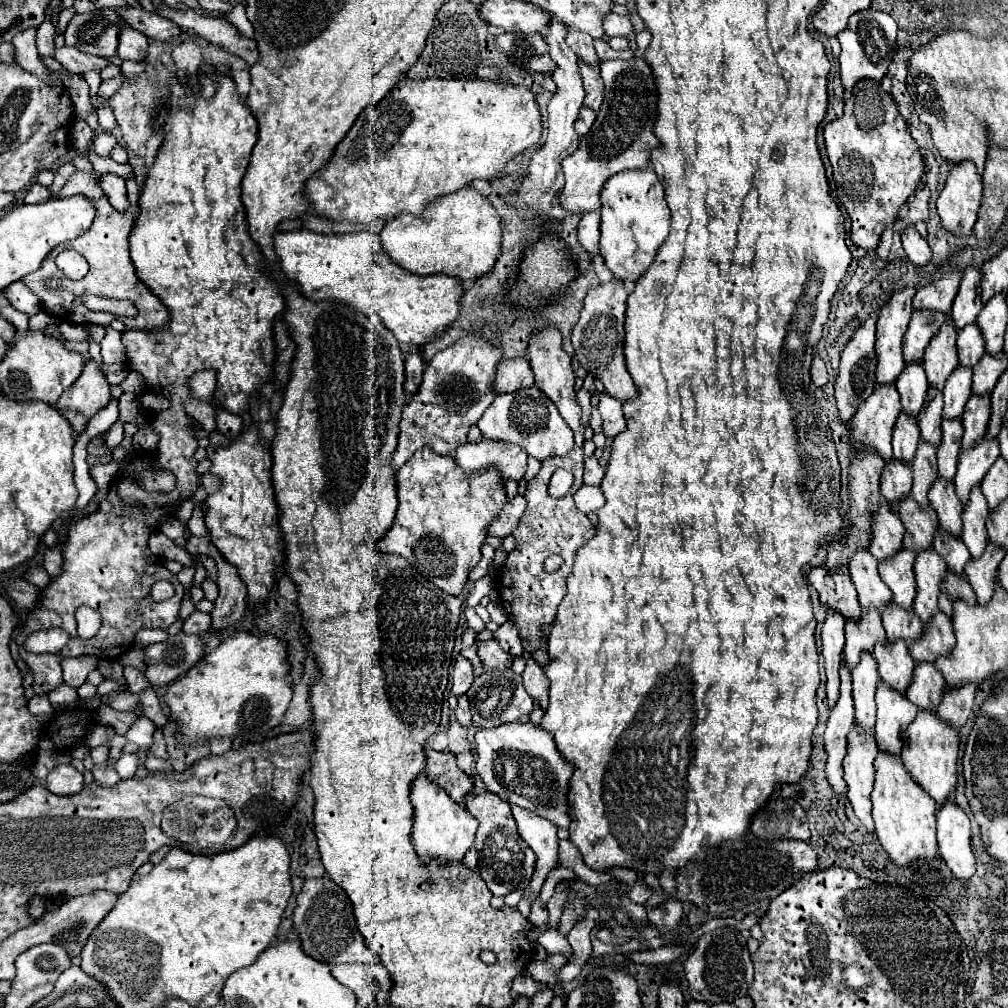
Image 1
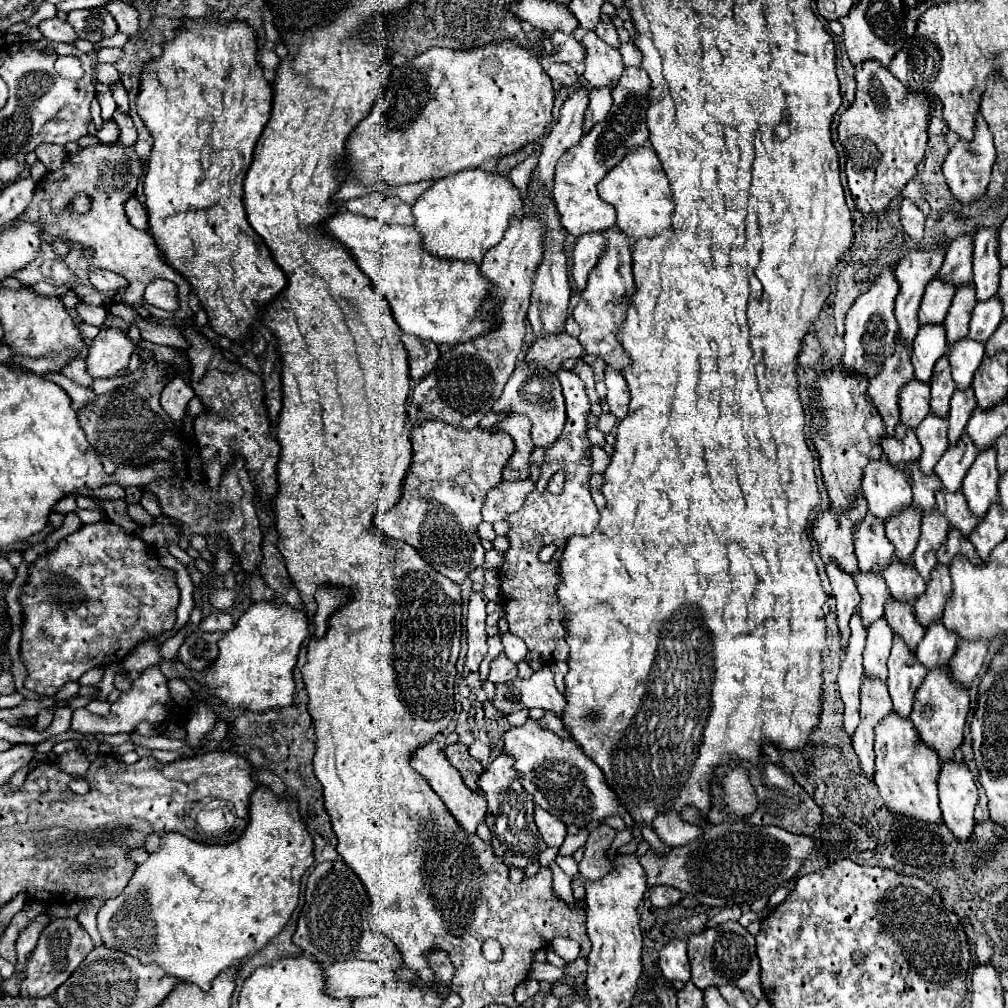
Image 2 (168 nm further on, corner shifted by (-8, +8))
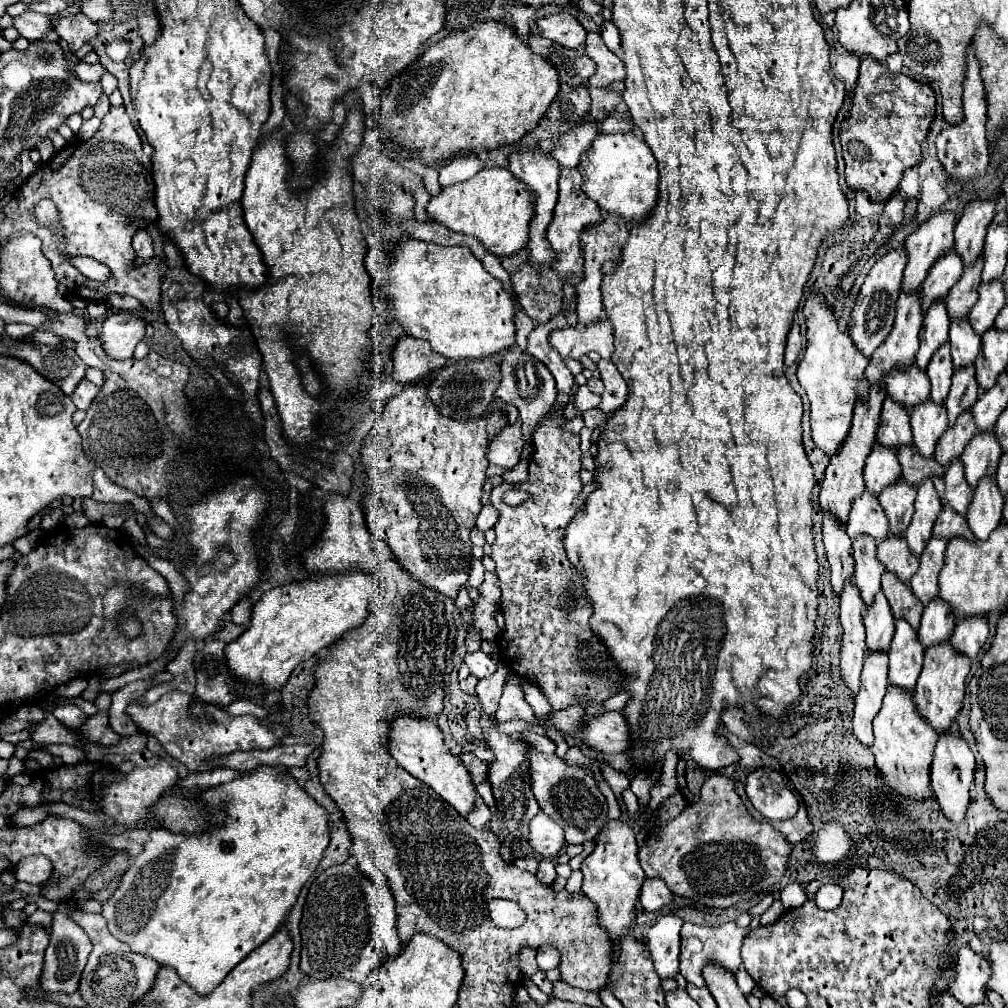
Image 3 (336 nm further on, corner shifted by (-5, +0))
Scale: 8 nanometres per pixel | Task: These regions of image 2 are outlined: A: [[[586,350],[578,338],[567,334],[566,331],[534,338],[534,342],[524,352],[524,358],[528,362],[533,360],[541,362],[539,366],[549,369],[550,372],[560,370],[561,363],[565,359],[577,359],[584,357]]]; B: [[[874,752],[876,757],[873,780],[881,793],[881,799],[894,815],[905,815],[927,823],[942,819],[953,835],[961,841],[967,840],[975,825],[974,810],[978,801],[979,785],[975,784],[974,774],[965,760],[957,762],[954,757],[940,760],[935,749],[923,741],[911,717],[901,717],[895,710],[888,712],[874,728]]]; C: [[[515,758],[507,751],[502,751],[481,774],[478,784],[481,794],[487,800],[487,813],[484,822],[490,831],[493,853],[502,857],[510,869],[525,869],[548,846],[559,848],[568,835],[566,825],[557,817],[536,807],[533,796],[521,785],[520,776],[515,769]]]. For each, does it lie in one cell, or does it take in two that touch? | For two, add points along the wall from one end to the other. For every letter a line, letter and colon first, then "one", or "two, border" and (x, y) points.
A: one
B: two, border (942, 761), (936, 779), (942, 818)
C: two, border (535, 806), (533, 808), (534, 823), (547, 846)

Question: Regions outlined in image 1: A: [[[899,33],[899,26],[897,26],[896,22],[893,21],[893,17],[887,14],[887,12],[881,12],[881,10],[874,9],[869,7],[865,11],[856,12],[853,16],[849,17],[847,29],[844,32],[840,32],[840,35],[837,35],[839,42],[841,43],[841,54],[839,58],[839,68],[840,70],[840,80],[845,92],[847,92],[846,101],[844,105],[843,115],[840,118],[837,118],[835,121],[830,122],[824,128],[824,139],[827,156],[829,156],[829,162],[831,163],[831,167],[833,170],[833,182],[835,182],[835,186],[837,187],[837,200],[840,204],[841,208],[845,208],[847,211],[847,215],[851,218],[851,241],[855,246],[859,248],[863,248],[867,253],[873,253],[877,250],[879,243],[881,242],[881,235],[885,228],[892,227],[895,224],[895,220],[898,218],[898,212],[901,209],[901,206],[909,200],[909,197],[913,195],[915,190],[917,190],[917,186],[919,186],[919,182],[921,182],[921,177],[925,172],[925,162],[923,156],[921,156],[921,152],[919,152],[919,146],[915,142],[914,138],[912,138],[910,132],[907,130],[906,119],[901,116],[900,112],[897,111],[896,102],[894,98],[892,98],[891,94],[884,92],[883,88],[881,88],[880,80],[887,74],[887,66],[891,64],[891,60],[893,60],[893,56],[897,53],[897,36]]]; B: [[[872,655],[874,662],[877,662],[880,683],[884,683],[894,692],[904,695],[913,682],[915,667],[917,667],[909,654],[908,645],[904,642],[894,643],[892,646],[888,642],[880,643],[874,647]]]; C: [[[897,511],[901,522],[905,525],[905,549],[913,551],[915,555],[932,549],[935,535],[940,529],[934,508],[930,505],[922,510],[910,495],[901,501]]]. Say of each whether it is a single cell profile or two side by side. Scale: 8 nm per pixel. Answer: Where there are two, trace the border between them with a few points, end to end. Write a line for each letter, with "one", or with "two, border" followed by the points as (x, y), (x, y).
A: two, border (879, 82), (872, 79), (861, 80), (848, 93)
B: one
C: one

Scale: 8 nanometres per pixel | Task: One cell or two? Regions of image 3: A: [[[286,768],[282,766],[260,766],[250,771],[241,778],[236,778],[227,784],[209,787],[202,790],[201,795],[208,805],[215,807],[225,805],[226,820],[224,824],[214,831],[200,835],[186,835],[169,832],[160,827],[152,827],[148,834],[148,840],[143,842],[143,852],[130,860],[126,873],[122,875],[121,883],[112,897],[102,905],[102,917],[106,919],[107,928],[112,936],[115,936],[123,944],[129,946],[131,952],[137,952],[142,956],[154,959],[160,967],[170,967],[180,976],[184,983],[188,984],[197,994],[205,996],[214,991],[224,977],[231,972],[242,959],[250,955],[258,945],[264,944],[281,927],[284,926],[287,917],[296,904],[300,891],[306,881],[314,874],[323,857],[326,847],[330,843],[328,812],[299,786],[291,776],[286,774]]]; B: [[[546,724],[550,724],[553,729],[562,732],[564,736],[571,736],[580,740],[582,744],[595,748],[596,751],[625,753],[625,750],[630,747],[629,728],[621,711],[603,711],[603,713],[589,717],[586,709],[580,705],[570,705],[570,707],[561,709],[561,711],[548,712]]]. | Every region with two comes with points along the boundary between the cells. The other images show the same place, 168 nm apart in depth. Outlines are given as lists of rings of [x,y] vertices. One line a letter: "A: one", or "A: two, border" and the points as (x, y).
A: one
B: one

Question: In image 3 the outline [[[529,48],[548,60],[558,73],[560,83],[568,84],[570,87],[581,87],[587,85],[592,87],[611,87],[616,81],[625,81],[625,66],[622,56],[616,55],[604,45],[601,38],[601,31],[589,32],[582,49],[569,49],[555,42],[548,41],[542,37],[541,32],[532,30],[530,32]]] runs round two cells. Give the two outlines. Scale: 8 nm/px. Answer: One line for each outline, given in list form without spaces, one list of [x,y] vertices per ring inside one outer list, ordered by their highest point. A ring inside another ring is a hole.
[[[530,32],[529,48],[548,60],[558,73],[560,83],[570,87],[585,85],[596,71],[596,63],[582,49],[569,49],[542,37],[541,32]]]
[[[601,31],[587,33],[582,50],[596,63],[596,71],[587,81],[587,86],[605,88],[611,87],[618,80],[625,81],[622,56],[616,55],[604,45]]]

